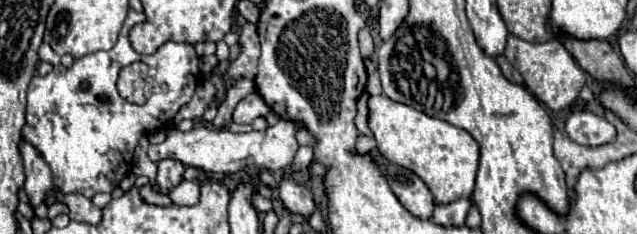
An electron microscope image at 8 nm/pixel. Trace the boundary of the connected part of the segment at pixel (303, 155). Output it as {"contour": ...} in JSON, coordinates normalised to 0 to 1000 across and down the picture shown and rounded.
{"contour":[[[474,624],[474,632],[468,641],[468,658],[465,658],[465,684],[462,684],[458,718],[468,726],[468,718],[480,718],[480,709],[487,709],[490,675],[493,675],[493,641],[484,632],[484,624]]]}

